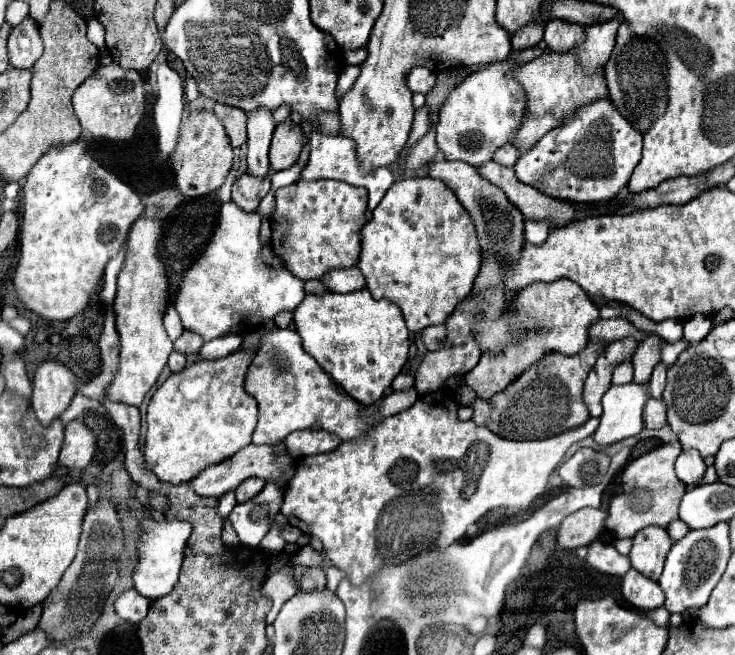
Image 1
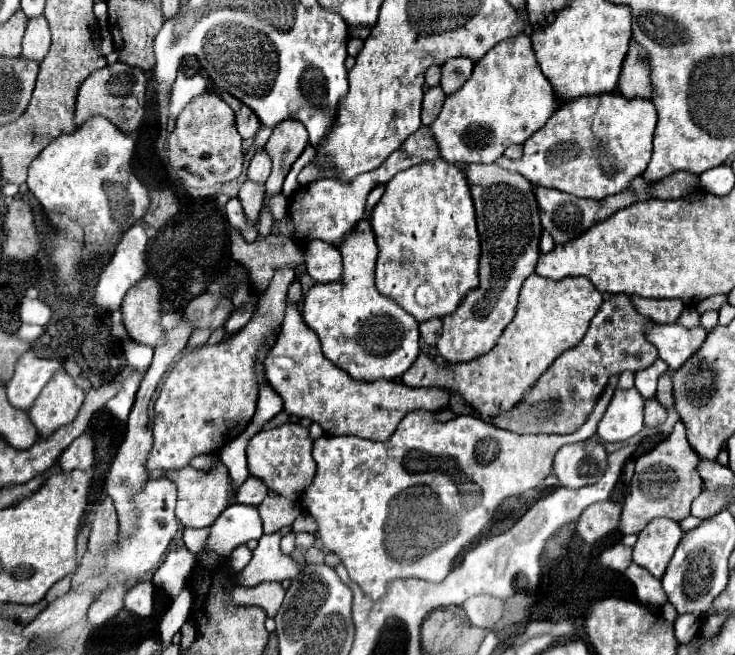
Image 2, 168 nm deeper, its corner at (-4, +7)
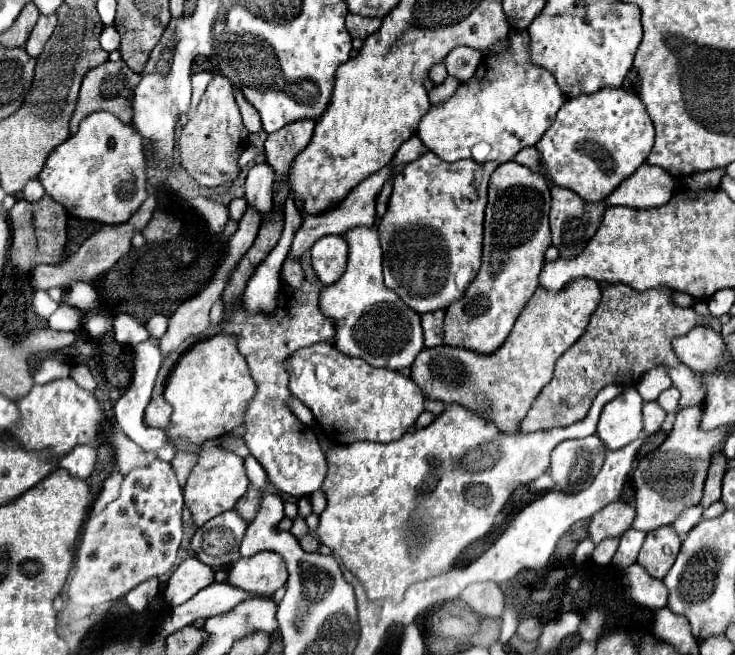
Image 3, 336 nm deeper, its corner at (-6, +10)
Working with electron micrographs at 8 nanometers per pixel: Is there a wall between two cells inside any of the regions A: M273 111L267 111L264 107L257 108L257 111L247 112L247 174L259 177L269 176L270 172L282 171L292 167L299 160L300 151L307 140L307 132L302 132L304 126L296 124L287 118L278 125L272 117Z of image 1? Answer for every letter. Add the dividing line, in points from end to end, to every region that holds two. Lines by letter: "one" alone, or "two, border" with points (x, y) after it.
A: two, border (276, 124), (268, 148), (268, 163), (271, 171)

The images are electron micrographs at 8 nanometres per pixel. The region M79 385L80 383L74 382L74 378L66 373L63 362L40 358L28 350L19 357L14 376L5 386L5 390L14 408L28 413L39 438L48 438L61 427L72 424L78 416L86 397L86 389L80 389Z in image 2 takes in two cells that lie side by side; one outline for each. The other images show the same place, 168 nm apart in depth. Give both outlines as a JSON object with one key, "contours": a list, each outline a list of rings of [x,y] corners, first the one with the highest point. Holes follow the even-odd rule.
{"contours":[[[[28,350],[22,357],[19,357],[14,376],[5,386],[10,403],[14,408],[27,412],[54,373],[62,369],[63,362],[40,358],[33,351]]],[[[63,368],[54,373],[38,394],[27,413],[39,438],[50,437],[76,419],[86,397],[86,389],[80,389],[79,385]]]]}

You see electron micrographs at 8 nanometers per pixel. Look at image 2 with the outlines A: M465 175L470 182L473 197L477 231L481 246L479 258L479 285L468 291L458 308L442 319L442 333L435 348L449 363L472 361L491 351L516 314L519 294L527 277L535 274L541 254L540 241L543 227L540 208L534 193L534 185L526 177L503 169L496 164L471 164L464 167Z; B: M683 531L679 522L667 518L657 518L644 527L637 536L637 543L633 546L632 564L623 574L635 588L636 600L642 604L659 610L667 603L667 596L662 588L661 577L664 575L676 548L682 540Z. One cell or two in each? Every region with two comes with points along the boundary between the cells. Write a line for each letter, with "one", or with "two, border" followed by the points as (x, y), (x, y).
A: one
B: two, border (633, 562), (645, 568), (660, 580)

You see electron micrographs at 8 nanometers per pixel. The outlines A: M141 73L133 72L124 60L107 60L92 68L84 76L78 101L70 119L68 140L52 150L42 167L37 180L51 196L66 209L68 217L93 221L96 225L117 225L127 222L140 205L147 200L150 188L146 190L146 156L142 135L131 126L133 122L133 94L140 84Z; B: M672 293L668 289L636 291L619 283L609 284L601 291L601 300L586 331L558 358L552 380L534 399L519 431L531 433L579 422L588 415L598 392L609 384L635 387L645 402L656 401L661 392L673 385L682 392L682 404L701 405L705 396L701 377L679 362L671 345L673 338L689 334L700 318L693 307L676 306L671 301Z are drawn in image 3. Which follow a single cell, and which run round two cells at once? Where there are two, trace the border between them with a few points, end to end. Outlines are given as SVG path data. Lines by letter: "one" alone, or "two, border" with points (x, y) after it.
A: two, border (130, 124), (111, 112), (93, 111), (79, 122), (71, 135)
B: two, border (673, 384), (667, 368), (660, 364), (652, 369), (648, 369), (639, 378), (635, 387)

